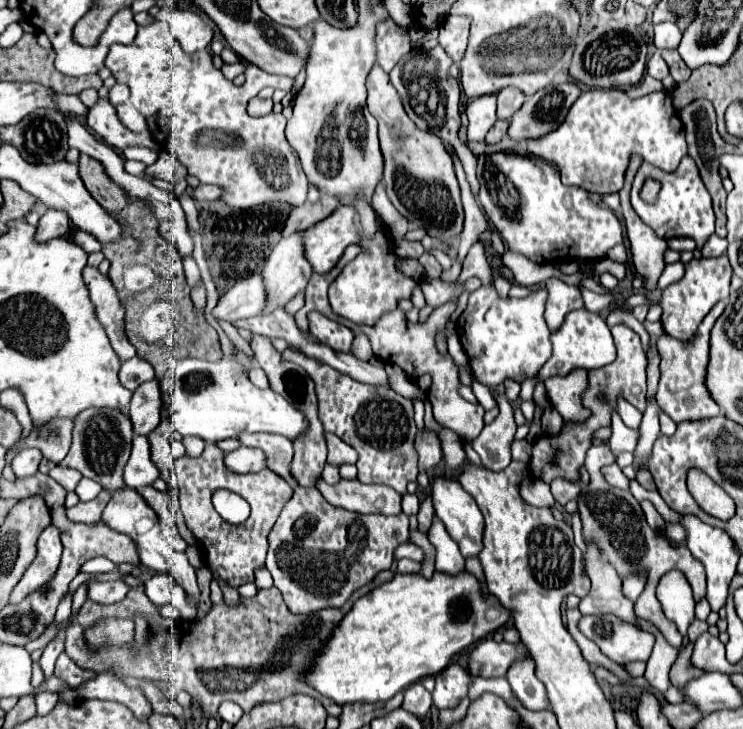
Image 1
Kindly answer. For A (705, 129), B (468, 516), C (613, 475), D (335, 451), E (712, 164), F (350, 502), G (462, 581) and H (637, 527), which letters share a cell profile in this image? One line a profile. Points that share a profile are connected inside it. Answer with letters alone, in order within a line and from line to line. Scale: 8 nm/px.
A E
B
C
D
F
G
H

